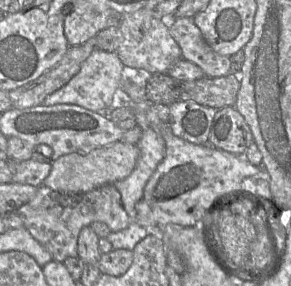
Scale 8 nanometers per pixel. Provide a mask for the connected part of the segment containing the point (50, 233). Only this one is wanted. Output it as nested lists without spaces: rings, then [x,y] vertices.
[[[41,185],[35,196],[16,212],[29,233],[51,254],[53,260],[61,263],[68,257],[78,256],[78,236],[83,227],[103,222],[111,232],[118,232],[132,222],[122,205],[121,194],[114,185],[104,185],[82,194],[62,194]]]

